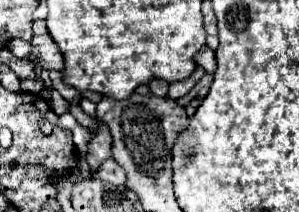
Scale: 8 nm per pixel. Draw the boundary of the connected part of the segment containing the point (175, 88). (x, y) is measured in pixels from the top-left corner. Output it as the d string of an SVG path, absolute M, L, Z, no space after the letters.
M197 66L195 72L193 72L189 78L185 78L183 82L171 82L171 84L169 84L169 92L167 92L167 96L173 98L173 100L185 96L185 94L199 82L199 78L201 78L203 74L205 74L205 70L203 70L201 66Z

